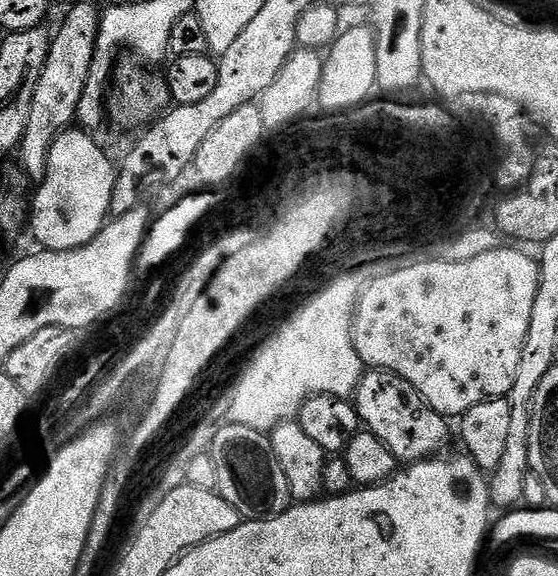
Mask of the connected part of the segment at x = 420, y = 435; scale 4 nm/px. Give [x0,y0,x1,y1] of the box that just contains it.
[352,369,450,463]

